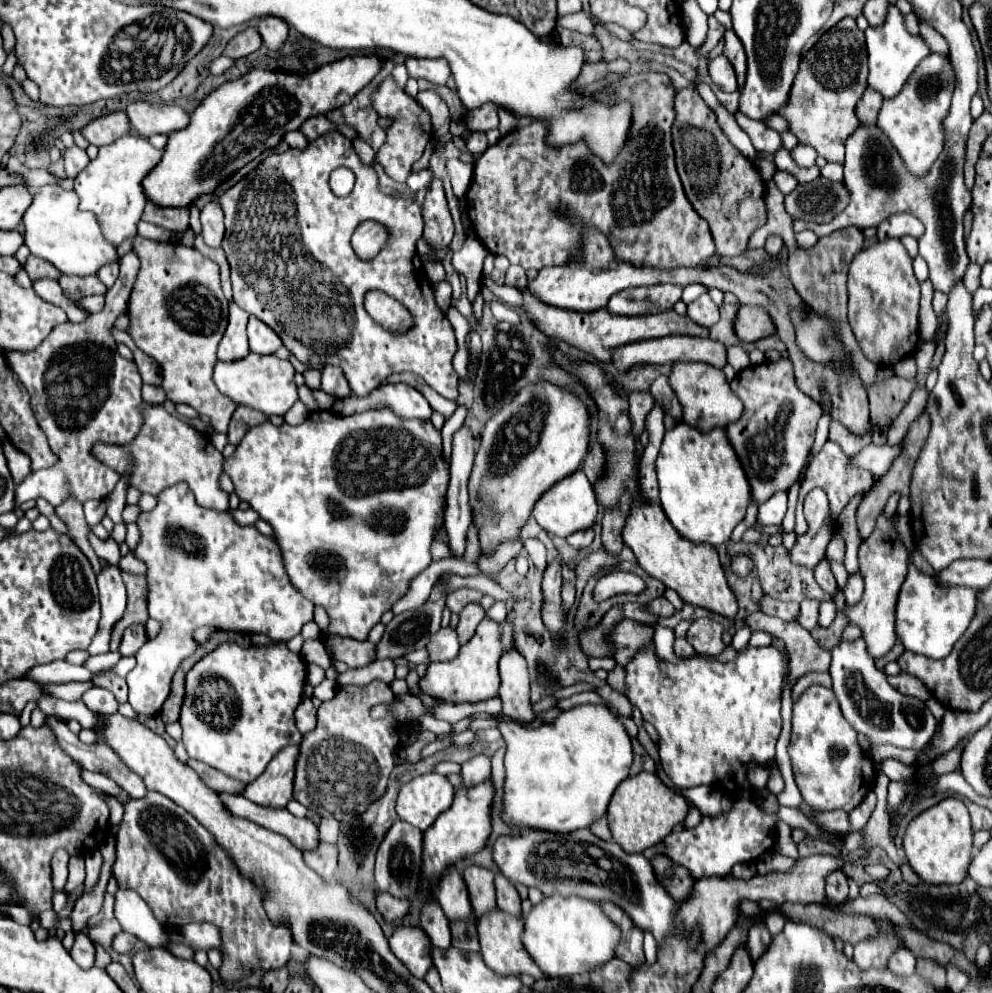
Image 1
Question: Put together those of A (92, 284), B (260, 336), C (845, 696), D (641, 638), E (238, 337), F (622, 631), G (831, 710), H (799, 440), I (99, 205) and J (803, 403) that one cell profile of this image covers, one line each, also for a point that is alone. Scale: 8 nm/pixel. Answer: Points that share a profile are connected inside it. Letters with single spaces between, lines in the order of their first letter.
A
B
C
D F
E
G
H J
I

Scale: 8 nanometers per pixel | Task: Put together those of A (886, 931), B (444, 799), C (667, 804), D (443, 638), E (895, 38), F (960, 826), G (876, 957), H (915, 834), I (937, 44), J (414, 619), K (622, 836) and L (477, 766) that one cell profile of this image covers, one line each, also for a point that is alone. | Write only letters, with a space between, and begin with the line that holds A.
A G
B
C K
D
E
F H
I
J
L

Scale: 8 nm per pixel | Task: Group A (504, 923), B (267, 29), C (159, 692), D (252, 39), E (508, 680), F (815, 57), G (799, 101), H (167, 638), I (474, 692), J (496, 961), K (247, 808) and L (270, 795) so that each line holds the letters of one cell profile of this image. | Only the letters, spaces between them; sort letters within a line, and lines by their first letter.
A J
B
C H
D
E
F G
I
K
L

